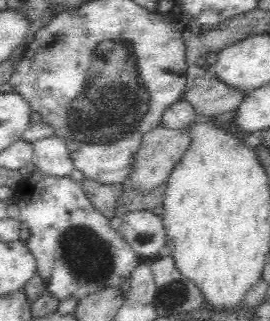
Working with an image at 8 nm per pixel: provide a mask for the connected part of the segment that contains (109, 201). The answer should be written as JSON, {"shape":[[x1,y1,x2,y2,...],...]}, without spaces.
{"shape":[[85,178,82,182,85,196,89,198,93,207,100,211,107,219,112,219,115,215,117,200,124,191,121,184,101,184,93,179]]}

